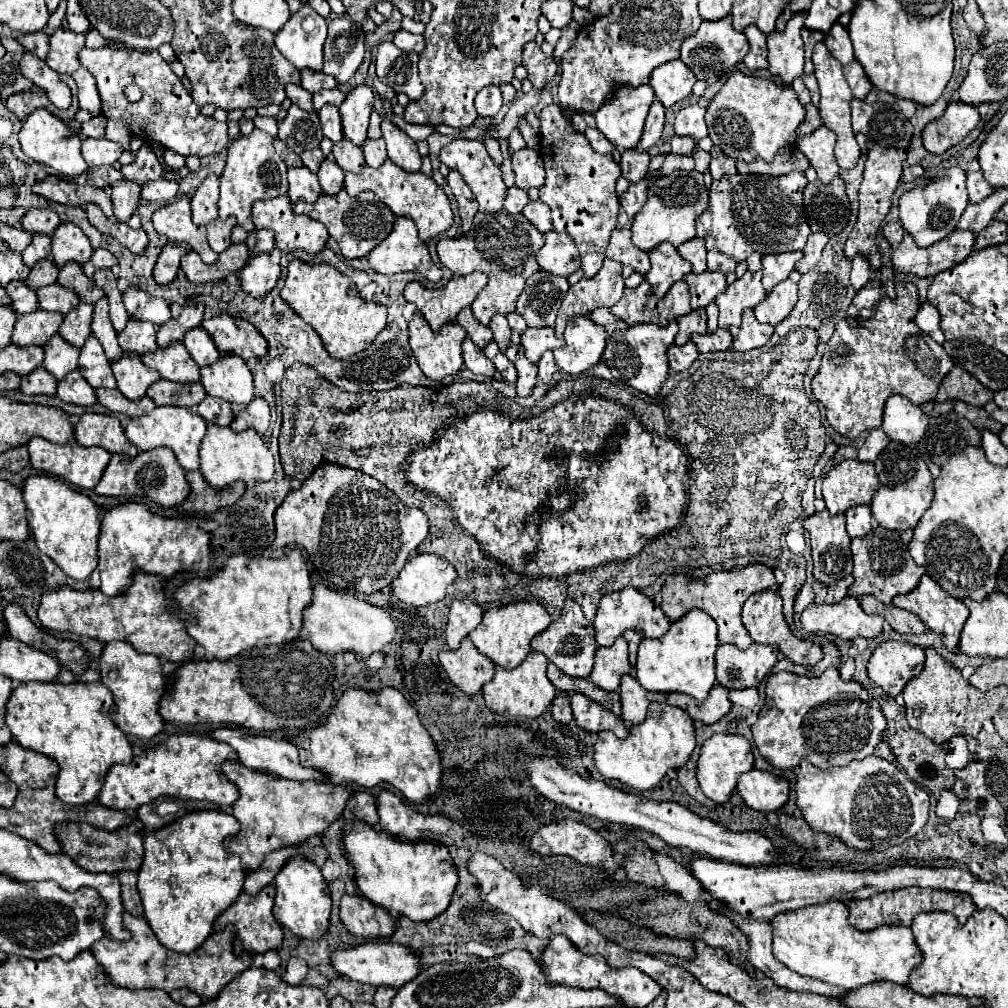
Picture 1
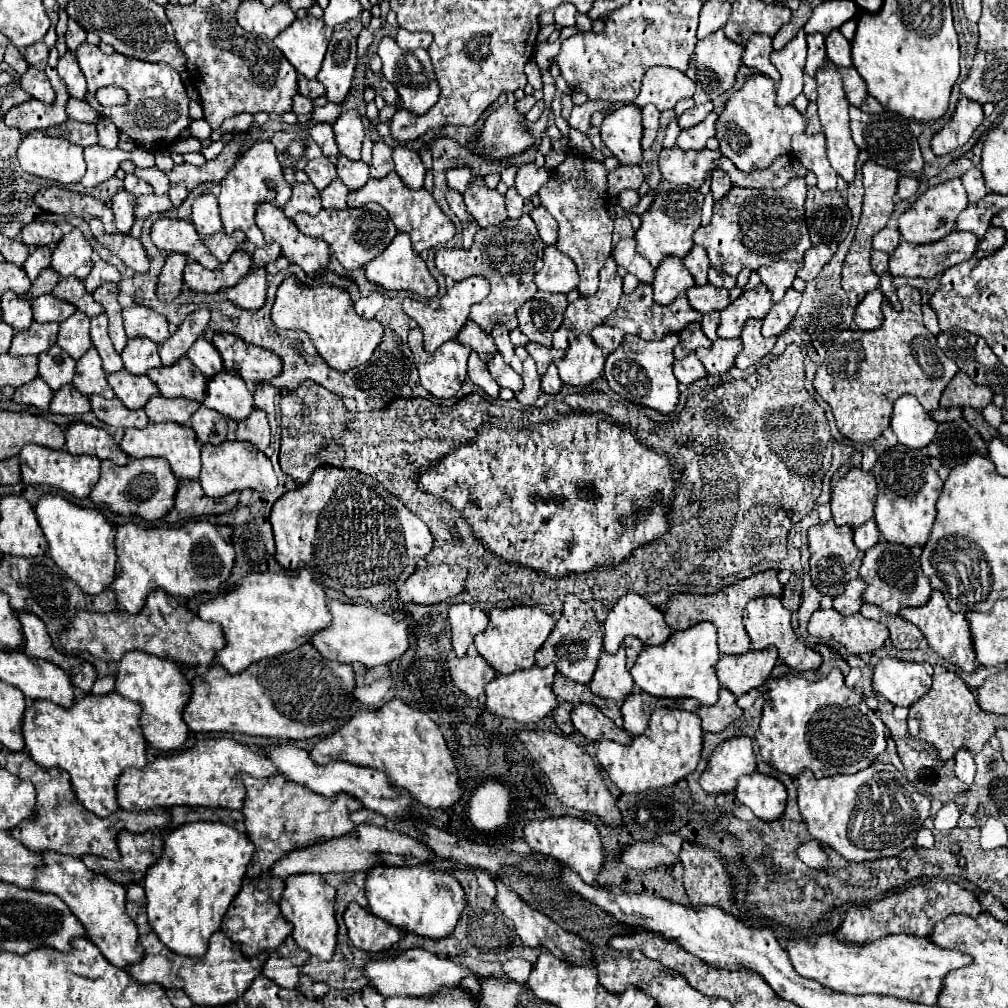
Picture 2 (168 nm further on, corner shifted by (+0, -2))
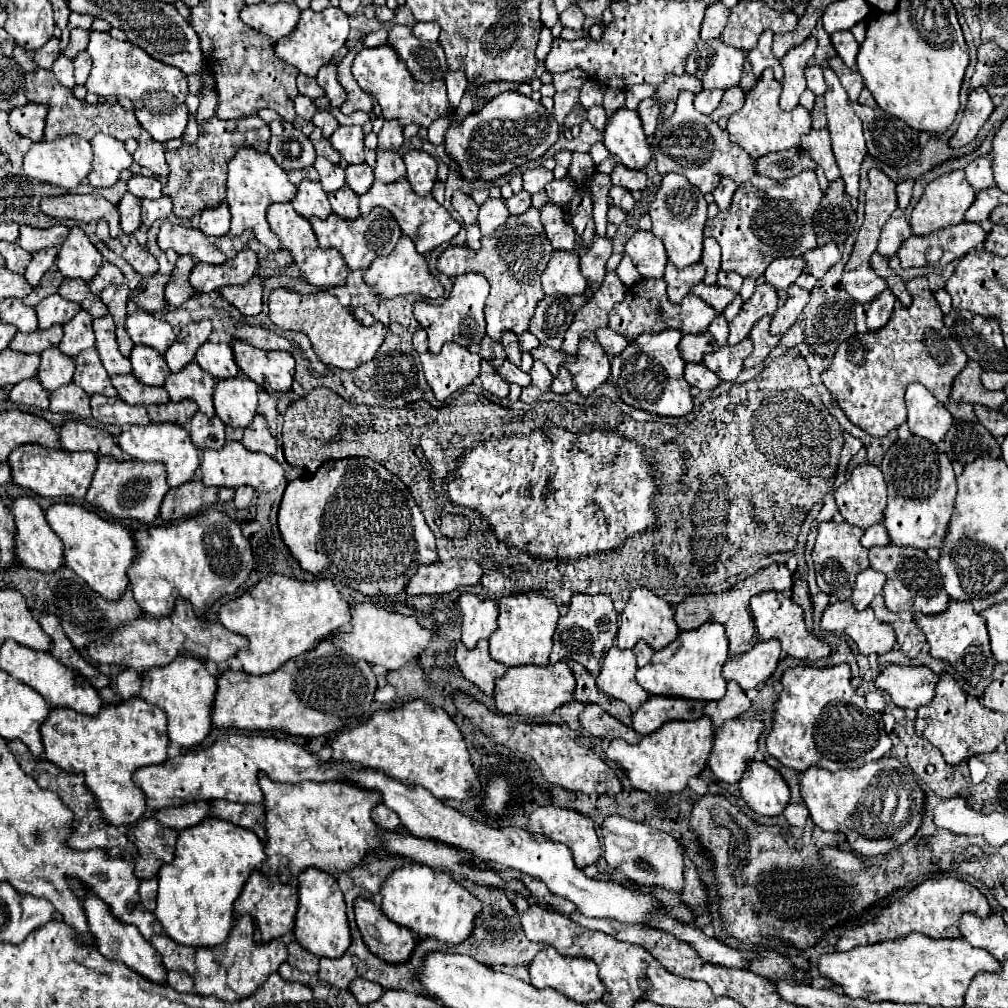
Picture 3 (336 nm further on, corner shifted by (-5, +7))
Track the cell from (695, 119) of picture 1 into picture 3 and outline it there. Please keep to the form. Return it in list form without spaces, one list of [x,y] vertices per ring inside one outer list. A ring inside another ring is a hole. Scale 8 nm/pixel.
[[[701,91],[695,95],[695,109],[709,115],[713,109],[717,109],[721,97],[723,97],[723,91]]]

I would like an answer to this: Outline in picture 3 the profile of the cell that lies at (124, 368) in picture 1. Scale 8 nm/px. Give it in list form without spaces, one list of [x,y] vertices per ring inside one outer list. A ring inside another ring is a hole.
[[[131,373],[117,375],[111,379],[113,379],[113,387],[117,389],[117,395],[129,405],[153,405],[153,403],[169,401],[165,387],[141,385],[141,381],[137,381],[137,377],[133,377]]]

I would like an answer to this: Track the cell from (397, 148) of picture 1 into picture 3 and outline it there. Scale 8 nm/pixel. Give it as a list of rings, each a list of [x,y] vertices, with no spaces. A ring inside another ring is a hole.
[[[421,149],[407,151],[403,161],[407,165],[407,181],[411,183],[413,191],[417,195],[431,193],[431,187],[437,181],[437,161]]]

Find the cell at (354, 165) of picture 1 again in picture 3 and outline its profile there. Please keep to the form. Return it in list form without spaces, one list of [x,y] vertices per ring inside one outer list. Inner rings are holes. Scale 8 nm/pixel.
[[[359,163],[359,165],[347,165],[347,185],[357,193],[363,195],[371,183],[375,181],[373,177],[373,169],[367,163]]]

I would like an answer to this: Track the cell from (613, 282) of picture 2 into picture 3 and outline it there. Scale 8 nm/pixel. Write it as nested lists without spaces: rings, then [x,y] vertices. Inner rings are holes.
[[[607,271],[601,287],[593,293],[593,297],[575,313],[575,319],[571,323],[571,327],[565,333],[563,339],[563,351],[567,355],[575,355],[577,353],[577,343],[579,337],[585,331],[595,331],[599,327],[607,325],[607,313],[613,309],[615,303],[619,303],[625,297],[625,285],[621,283],[621,279],[617,277],[615,271]]]

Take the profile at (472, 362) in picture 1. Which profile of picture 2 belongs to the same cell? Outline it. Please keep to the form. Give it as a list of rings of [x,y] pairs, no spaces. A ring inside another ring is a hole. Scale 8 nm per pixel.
[[[470,354],[470,360],[468,360],[468,378],[480,386],[490,398],[496,398],[500,394],[500,386],[496,384],[496,380],[488,374],[488,368],[484,362],[480,362],[478,354]]]

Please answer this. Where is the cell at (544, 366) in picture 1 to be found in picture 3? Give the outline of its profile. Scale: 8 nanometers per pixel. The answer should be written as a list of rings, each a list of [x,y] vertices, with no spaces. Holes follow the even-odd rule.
[[[561,365],[559,369],[559,375],[553,379],[551,383],[551,391],[553,393],[569,393],[573,389],[573,379],[571,379],[571,373]]]

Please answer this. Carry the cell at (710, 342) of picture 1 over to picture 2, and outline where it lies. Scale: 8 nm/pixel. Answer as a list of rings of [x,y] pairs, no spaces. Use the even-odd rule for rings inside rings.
[[[718,338],[708,350],[696,350],[696,358],[704,364],[708,374],[722,376],[734,366],[734,360],[740,354],[740,350],[742,350],[740,338],[734,340]]]

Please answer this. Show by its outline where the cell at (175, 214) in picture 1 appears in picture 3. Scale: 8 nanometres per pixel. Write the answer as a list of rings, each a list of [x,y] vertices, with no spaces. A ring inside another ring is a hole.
[[[163,221],[163,225],[159,227],[157,243],[163,251],[173,249],[179,255],[191,255],[193,259],[211,265],[221,265],[227,259],[199,229],[173,225],[171,221]]]

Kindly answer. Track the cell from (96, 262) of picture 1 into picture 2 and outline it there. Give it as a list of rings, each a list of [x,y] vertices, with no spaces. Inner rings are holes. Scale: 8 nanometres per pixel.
[[[98,262],[98,264],[94,264],[94,268],[92,268],[90,276],[84,280],[84,284],[86,284],[88,292],[94,292],[96,286],[102,286],[104,282],[118,282],[118,280],[120,280],[120,272],[114,266],[110,266],[106,262]]]

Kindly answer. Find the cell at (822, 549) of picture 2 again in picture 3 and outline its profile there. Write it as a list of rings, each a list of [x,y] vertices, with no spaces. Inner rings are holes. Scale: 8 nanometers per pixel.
[[[827,521],[827,523],[817,525],[817,541],[815,541],[811,557],[815,563],[817,585],[823,593],[837,595],[839,599],[849,599],[857,573],[869,567],[869,559],[867,559],[869,553],[859,543],[861,535],[863,535],[863,529],[853,527],[845,521]]]

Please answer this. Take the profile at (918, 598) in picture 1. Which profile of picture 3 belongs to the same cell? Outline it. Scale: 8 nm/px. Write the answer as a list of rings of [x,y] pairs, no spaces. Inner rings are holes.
[[[949,601],[949,609],[945,613],[939,613],[937,617],[925,617],[925,613],[915,613],[913,621],[917,623],[919,629],[923,629],[927,643],[929,643],[929,653],[937,659],[947,659],[949,663],[955,665],[955,671],[969,681],[971,685],[977,685],[985,677],[993,673],[995,667],[995,657],[989,649],[989,635],[985,629],[985,619],[979,613],[973,613],[965,601]]]

